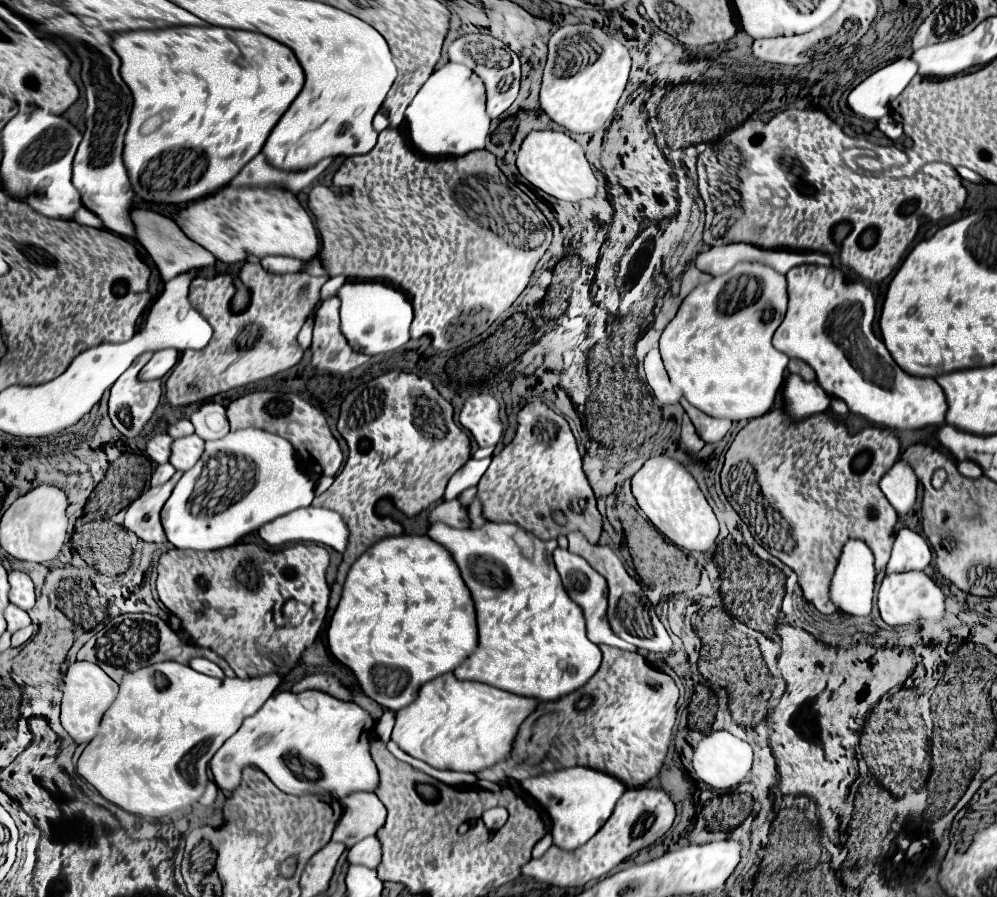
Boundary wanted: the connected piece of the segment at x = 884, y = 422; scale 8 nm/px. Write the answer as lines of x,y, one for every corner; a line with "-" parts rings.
795,266
787,272
787,284
789,284
789,308
787,308
787,314
781,322
781,326
775,330
775,336
773,336
773,346
777,350
781,350
783,354
787,354
789,358
799,358
803,362
807,362
815,374
817,374
817,382
819,386
827,392
827,396
835,396
835,398
841,398
849,410
853,414
859,414
863,418
867,418
869,422
877,424
877,426
883,426
883,428
889,428
889,430
917,430
917,428
923,428
923,426
939,426
945,422
945,412
947,412
947,402
945,402
945,396
943,396
943,390
939,388
939,384
933,380
933,378
915,378
915,376
909,376
907,372
903,372
895,360
891,358
889,350
885,348
885,344
873,334
873,320
875,320
875,298
871,294
871,290
857,278
851,278
847,276
843,270
835,268
835,266

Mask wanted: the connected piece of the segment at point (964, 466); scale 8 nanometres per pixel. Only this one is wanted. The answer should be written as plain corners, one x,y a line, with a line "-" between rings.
969,460
957,462
957,468
959,468
959,472
961,472
963,476
967,476
967,478
979,478
979,476
981,476
981,468
979,468
979,464
975,464
975,462
969,462

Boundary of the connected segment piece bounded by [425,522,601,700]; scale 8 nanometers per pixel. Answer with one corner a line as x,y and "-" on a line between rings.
435,522
433,526
427,528
427,536
431,540
435,540
437,544
441,544
443,548
447,548
453,556
453,560
457,562
459,566
459,572
461,572
461,578
465,580
469,592
471,592
471,598
475,602
475,612
477,612
477,630
479,630
479,646
477,650
469,656
469,668
467,668
467,660
463,660
457,668
455,668
455,676
459,680
475,680
475,682
485,682
489,686
497,686
501,690
509,690
513,694
521,694
521,696
535,696
539,700
555,700
559,696
565,696
573,690
577,690
579,686
583,686
595,672
597,668
601,666
601,650
597,644
593,644
589,638
587,638
587,630
585,630
585,620
583,620
583,610
567,596
563,584
561,584
561,578
555,570
555,565
553,560
551,560
551,552
557,548
557,540
542,541
538,538
533,538
535,556
533,560
527,560
521,556
521,550
519,546
513,542
513,534
517,532
519,524
511,524
511,522
487,522
487,526
483,528
451,528
449,524
443,524
443,522

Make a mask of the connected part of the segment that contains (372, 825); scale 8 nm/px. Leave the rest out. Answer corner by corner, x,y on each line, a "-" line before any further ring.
353,792
339,802
343,806
343,816
339,818
339,824
335,824
335,832
331,836
333,842
341,842
351,848
361,838
375,836
379,826
385,822
387,810
371,792

